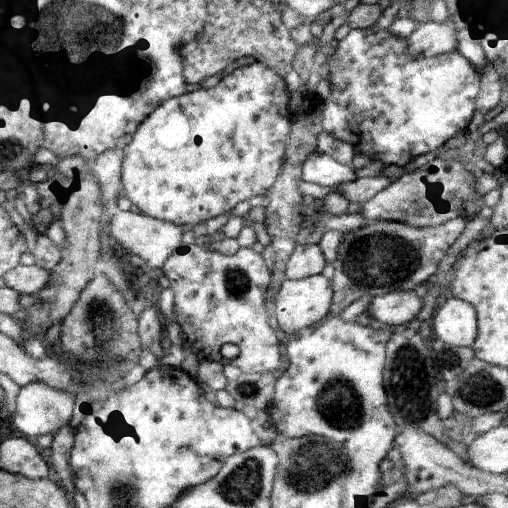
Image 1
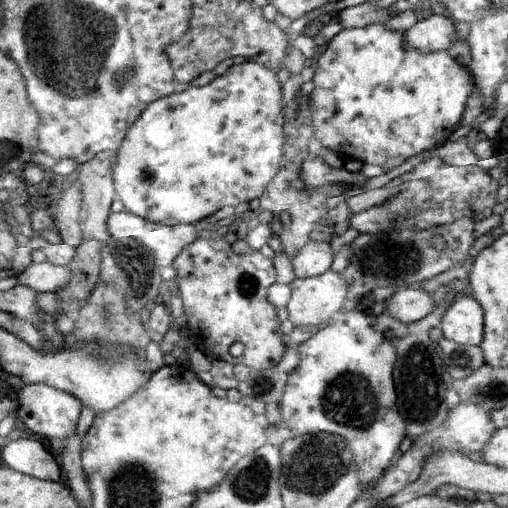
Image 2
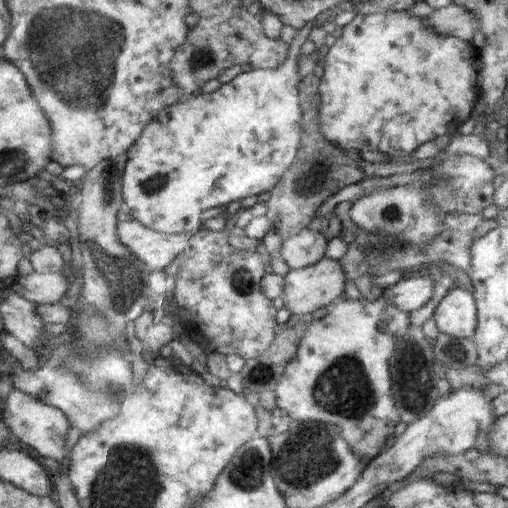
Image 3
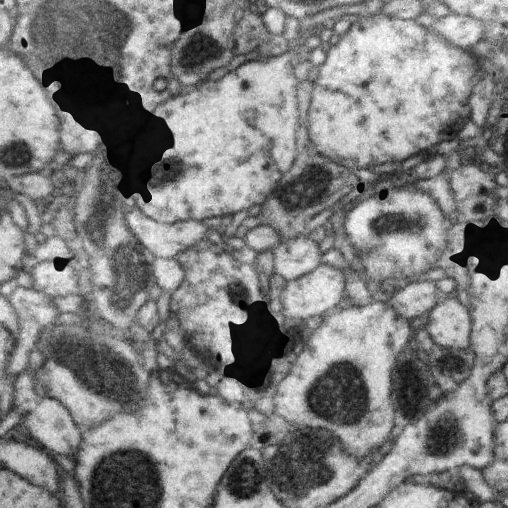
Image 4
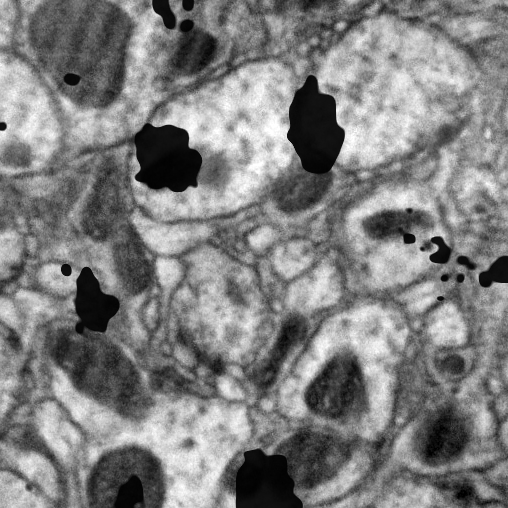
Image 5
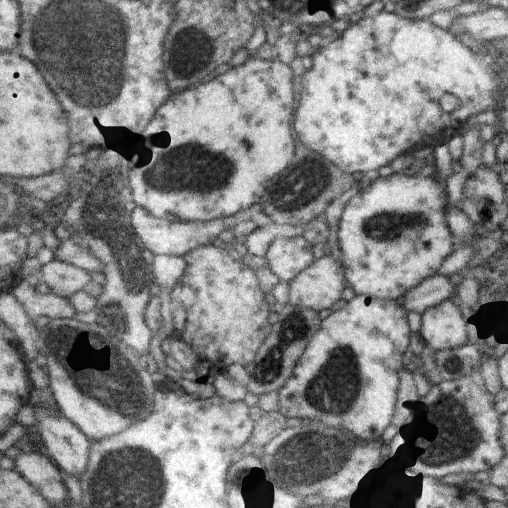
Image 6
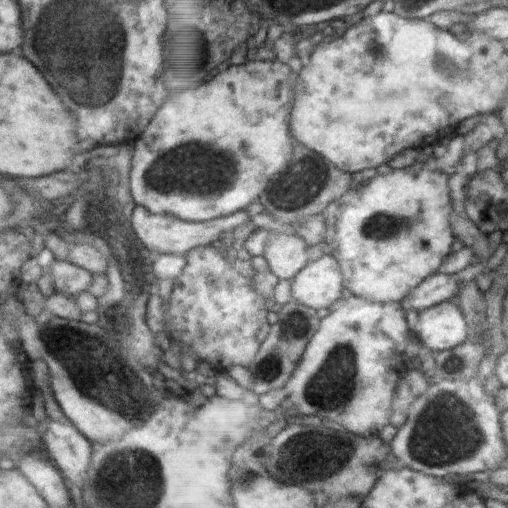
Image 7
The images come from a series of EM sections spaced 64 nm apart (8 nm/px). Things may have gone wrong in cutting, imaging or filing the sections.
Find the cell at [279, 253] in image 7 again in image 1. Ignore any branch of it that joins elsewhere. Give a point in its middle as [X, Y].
[306, 262]

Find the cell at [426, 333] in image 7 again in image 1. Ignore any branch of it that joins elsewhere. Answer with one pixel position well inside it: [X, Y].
[456, 323]

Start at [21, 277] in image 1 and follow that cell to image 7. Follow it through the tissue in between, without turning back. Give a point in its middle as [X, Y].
[68, 278]

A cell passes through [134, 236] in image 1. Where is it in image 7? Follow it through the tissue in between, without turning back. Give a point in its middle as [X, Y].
[166, 234]

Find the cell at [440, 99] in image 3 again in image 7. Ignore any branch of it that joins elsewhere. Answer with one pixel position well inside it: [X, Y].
[391, 84]

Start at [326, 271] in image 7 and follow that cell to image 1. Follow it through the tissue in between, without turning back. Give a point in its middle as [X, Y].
[301, 305]

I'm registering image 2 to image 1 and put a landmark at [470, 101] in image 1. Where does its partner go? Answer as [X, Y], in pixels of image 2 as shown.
[461, 102]

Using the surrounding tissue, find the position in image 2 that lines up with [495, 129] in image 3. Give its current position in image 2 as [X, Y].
[482, 140]

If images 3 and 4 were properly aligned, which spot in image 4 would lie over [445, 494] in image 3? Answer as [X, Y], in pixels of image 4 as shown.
[441, 504]

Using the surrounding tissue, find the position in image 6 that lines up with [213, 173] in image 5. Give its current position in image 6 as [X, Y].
[213, 173]

